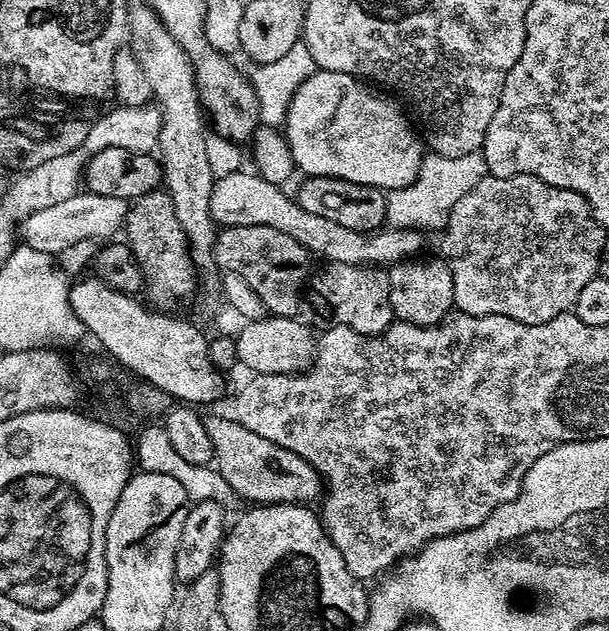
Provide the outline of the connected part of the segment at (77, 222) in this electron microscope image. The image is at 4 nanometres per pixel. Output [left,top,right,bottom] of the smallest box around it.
[20,190,129,255]

